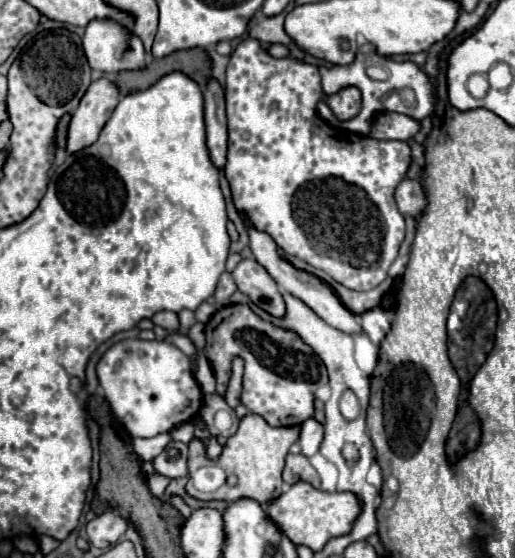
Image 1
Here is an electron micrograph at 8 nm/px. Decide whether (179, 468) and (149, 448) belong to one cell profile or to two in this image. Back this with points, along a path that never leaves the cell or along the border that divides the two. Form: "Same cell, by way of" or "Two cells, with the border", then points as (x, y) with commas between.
Two cells, with the border (152, 462), (152, 459), (154, 459), (154, 457), (157, 457), (160, 453), (162, 453), (162, 451), (173, 440)

